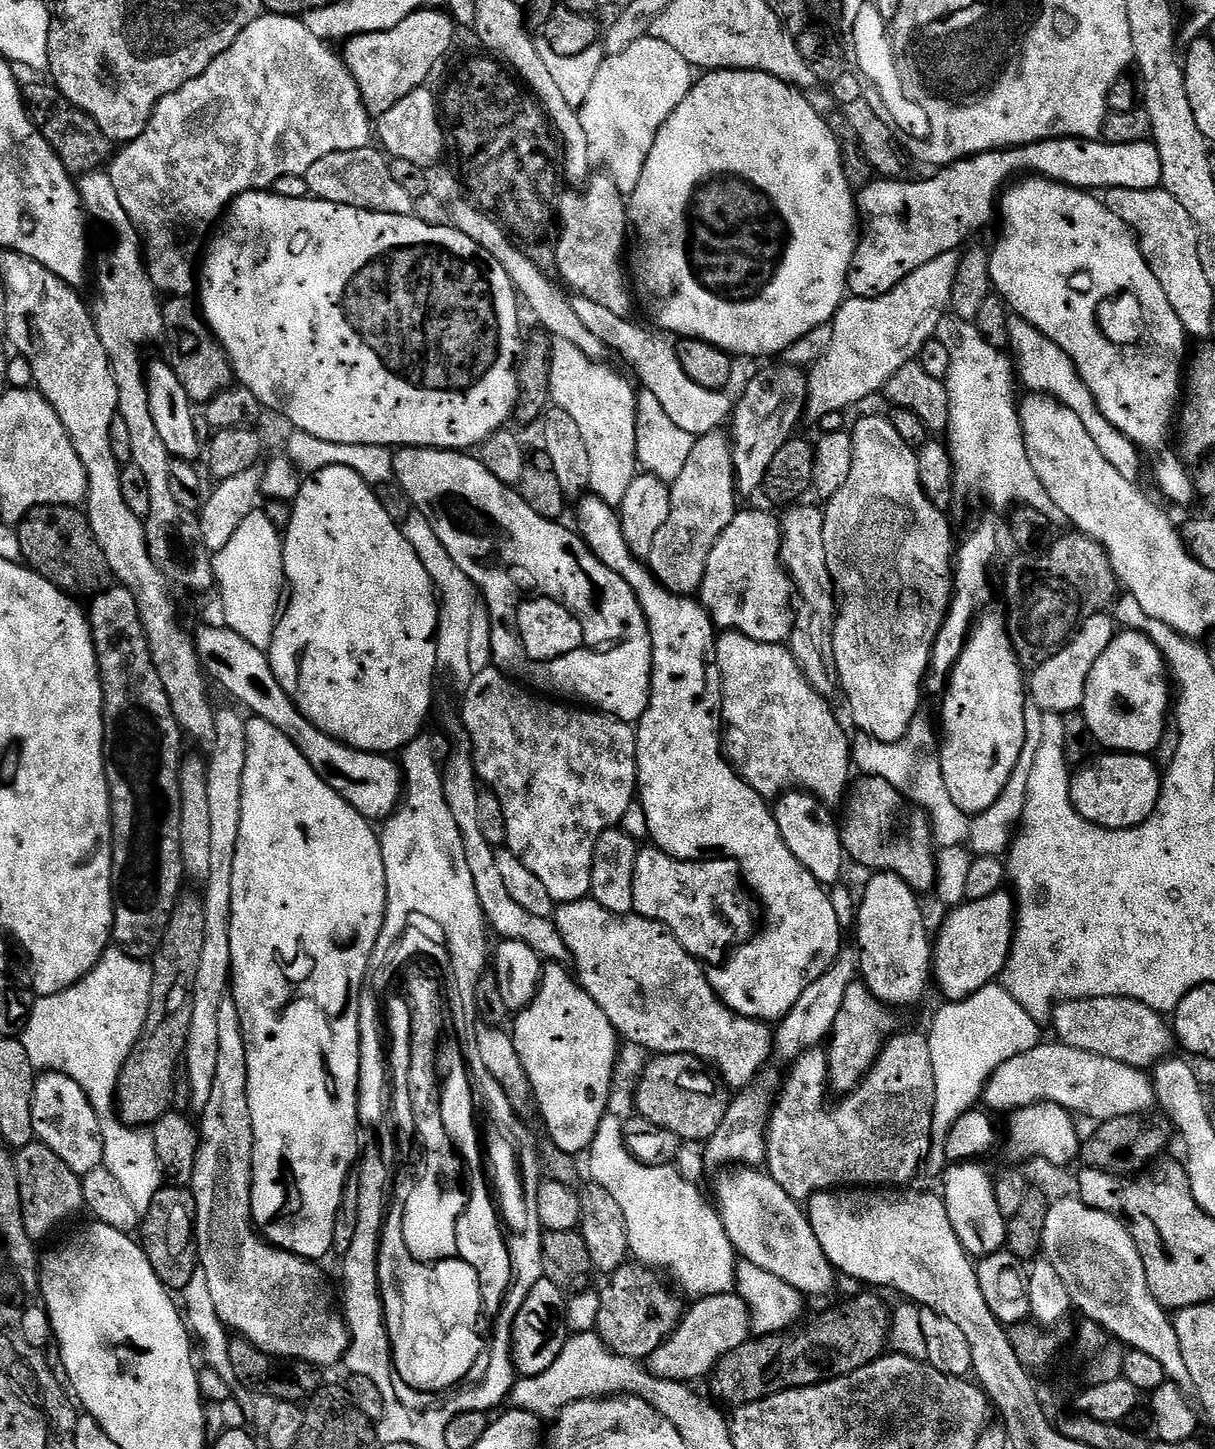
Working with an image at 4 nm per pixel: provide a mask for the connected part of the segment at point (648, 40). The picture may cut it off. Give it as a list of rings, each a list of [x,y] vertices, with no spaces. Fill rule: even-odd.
[[[659,35],[643,36],[634,46],[626,46],[622,54],[605,55],[602,66],[598,66],[598,74],[594,74],[594,82],[590,86],[590,94],[586,94],[586,102],[578,110],[582,130],[586,130],[586,138],[590,142],[595,159],[604,163],[603,171],[611,176],[614,186],[625,194],[631,194],[638,186],[638,178],[642,178],[642,170],[646,166],[646,158],[654,146],[654,138],[658,130],[670,118],[670,114],[686,98],[694,83],[692,65],[674,50]]]

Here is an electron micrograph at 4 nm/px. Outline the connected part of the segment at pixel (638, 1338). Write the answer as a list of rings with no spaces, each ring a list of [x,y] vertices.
[[[628,1262],[610,1276],[609,1284],[602,1289],[598,1334],[614,1354],[647,1361],[680,1325],[680,1300],[656,1276],[653,1269]]]

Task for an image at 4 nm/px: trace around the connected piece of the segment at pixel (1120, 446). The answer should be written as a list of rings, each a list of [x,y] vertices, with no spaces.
[[[1015,314],[1009,315],[1007,336],[1009,351],[1014,356],[1019,378],[1028,388],[1026,390],[1034,394],[1049,395],[1077,414],[1102,456],[1126,482],[1136,484],[1140,476],[1140,460],[1136,457],[1138,455],[1136,445],[1130,443],[1112,423],[1106,422],[1104,416],[1097,410],[1096,400],[1082,382],[1081,376],[1077,374],[1069,355],[1052,339],[1046,338],[1036,327]]]

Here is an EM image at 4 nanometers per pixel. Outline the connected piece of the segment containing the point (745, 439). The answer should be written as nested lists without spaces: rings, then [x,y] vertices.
[[[791,366],[764,368],[744,388],[740,400],[735,401],[734,417],[730,422],[732,464],[736,490],[741,497],[752,496],[764,488],[766,470],[778,455],[778,450],[793,439],[796,427],[806,416],[808,377],[805,369]]]

